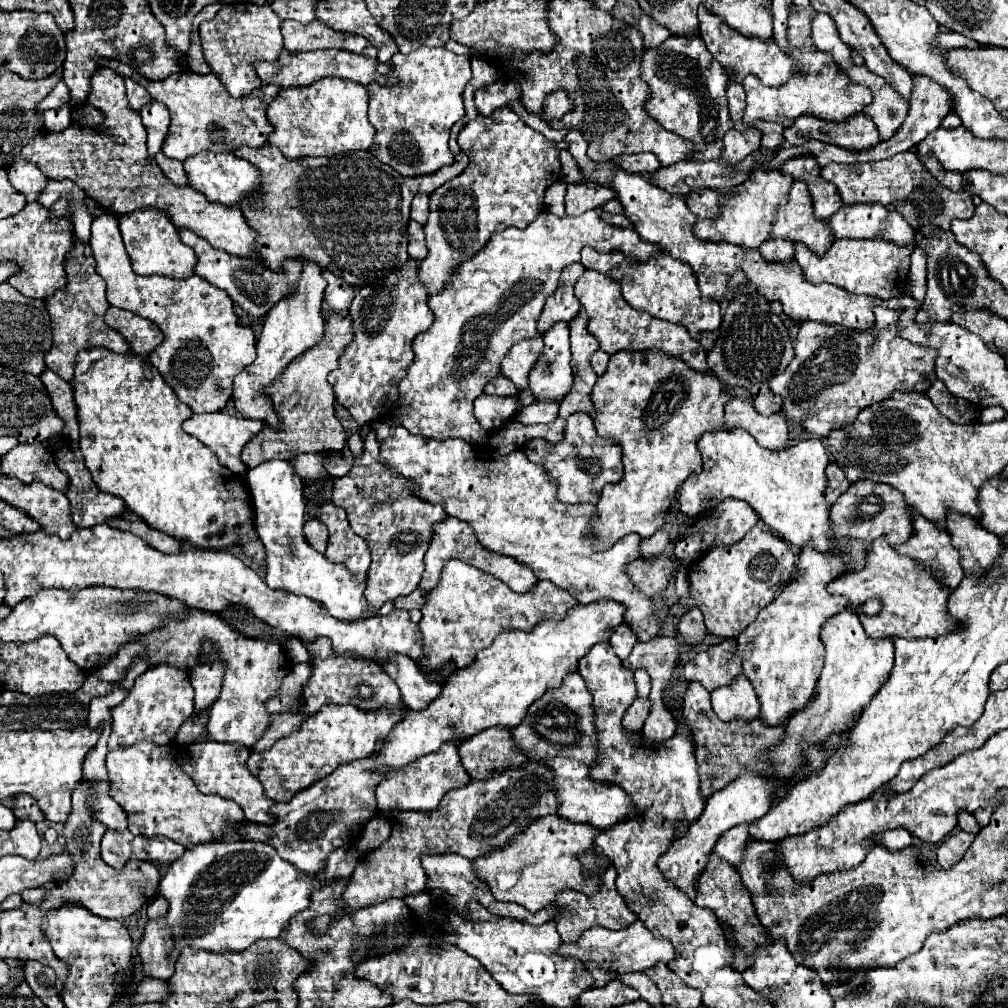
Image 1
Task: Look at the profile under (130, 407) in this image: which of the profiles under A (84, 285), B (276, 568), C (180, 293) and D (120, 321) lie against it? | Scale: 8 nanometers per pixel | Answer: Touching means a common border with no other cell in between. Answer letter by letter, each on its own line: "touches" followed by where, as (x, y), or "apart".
A: touches (96, 347)
B: touches (251, 498)
C: touches (169, 385)
D: touches (140, 355)

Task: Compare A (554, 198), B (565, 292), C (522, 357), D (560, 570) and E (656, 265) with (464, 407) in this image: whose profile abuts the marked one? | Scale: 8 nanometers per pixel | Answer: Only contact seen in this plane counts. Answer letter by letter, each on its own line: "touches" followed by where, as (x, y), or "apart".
A: touches (554, 212)
B: touches (550, 294)
C: touches (510, 350)
D: touches (438, 439)
E: touches (620, 253)

